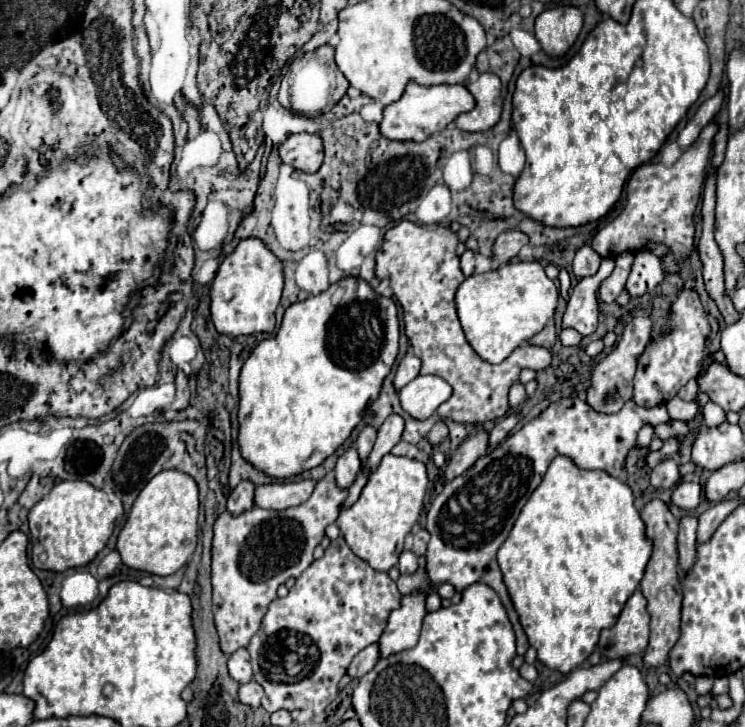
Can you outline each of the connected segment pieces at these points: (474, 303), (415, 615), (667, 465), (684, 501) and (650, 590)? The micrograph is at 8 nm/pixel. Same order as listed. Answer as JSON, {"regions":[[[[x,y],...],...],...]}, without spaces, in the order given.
{"regions":[[[[513,261],[495,271],[473,273],[459,285],[455,295],[465,337],[475,353],[489,363],[501,363],[515,347],[539,333],[553,317],[557,299],[559,289],[545,275],[539,261]]],[[[413,591],[401,597],[401,607],[389,615],[387,627],[379,639],[381,657],[389,657],[393,653],[415,647],[421,633],[423,617],[427,613],[427,593],[429,591]]],[[[673,459],[661,461],[653,471],[651,471],[651,485],[657,489],[671,489],[679,483],[679,465]]],[[[682,482],[671,495],[671,501],[675,503],[677,507],[685,509],[685,511],[691,511],[699,505],[701,501],[701,485],[697,485],[694,482]]],[[[659,499],[649,501],[643,511],[641,519],[645,523],[645,535],[653,543],[653,555],[647,563],[645,577],[641,581],[641,591],[647,599],[647,611],[651,615],[651,639],[649,647],[643,655],[643,663],[649,669],[657,669],[665,665],[671,647],[679,641],[679,631],[681,631],[681,583],[679,583],[679,563],[677,563],[677,527],[679,519],[671,515],[667,505]]]]}

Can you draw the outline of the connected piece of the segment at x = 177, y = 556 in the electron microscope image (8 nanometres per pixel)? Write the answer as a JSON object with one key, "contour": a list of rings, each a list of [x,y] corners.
{"contour":[[[169,469],[157,473],[139,493],[125,527],[117,537],[121,561],[137,571],[153,575],[173,575],[179,571],[197,547],[197,515],[199,515],[197,483],[181,471]]]}

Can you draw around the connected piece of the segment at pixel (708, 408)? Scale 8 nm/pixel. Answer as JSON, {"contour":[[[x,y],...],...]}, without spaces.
{"contour":[[[709,401],[709,403],[705,405],[705,409],[703,409],[703,423],[705,423],[707,427],[717,427],[719,423],[725,423],[725,421],[727,421],[725,411],[723,411],[719,405],[715,405],[713,401]]]}

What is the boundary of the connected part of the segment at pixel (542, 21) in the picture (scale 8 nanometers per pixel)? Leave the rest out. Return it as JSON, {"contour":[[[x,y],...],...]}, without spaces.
{"contour":[[[569,7],[545,9],[535,21],[535,37],[539,39],[545,53],[561,57],[577,39],[583,27],[583,13]]]}

